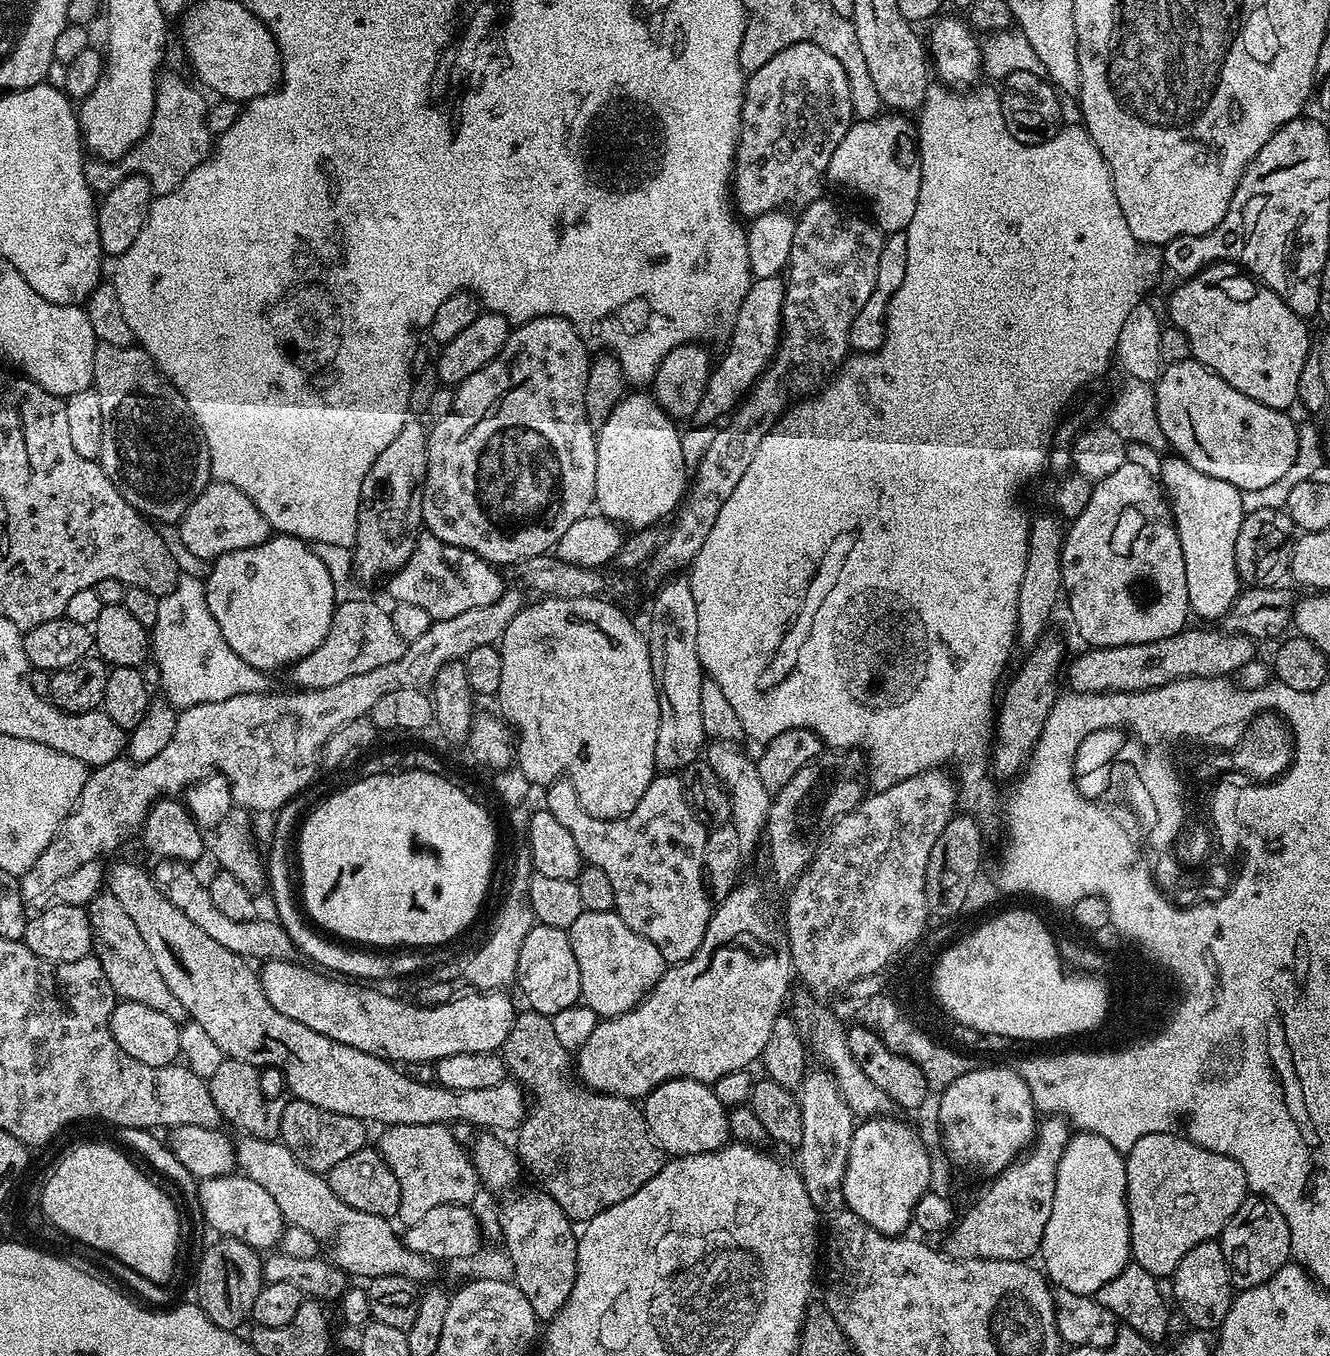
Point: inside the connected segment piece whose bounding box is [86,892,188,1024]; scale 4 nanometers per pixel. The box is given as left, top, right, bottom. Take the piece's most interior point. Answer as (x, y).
(117, 944)

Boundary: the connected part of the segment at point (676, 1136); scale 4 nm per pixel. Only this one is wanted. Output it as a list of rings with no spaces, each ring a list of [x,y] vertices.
[[[681,1078],[659,1084],[642,1100],[644,1123],[649,1136],[672,1158],[695,1156],[697,1152],[717,1152],[730,1140],[729,1109],[724,1108],[719,1099],[723,1100],[703,1080]]]

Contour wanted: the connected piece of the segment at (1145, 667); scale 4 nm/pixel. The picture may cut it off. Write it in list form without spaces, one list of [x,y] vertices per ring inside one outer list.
[[[1200,626],[1204,628],[1185,627],[1183,630],[1176,632],[1166,638],[1158,638],[1154,642],[1145,644],[1127,644],[1117,648],[1094,648],[1089,647],[1088,652],[1081,656],[1076,656],[1066,668],[1071,691],[1073,692],[1145,692],[1148,688],[1157,688],[1163,684],[1169,684],[1182,678],[1197,676],[1198,678],[1228,678],[1233,674],[1239,673],[1247,664],[1253,663],[1257,659],[1256,648],[1257,641],[1251,636],[1244,636],[1240,632],[1230,632],[1219,630],[1220,632],[1211,632],[1211,627]]]

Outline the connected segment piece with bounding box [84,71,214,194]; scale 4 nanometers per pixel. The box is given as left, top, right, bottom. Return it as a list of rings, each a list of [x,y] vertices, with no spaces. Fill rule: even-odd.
[[[166,72],[156,82],[156,105],[147,136],[142,137],[140,143],[135,144],[121,160],[107,164],[93,159],[85,163],[84,173],[93,193],[108,192],[125,177],[139,174],[151,184],[153,193],[163,194],[177,188],[186,178],[186,174],[190,174],[190,170],[197,168],[212,155],[214,134],[208,129],[210,104],[209,101],[204,101],[205,93],[199,87],[191,88],[182,77]]]

